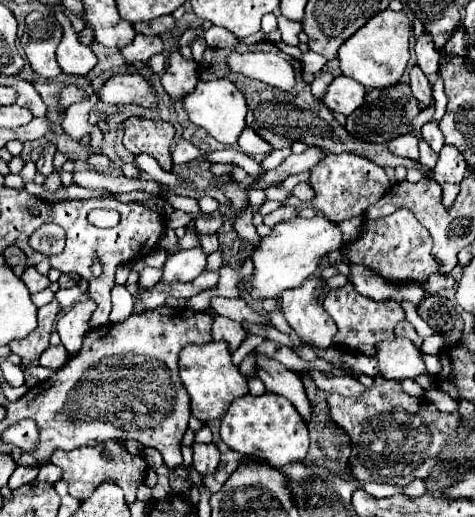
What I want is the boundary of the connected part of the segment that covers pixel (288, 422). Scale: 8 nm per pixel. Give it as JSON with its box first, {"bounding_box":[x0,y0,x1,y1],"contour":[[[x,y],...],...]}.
{"bounding_box":[221,392,309,468],"contour":[[[265,392],[261,396],[241,396],[231,402],[227,414],[221,418],[221,438],[223,442],[245,456],[263,458],[267,464],[281,468],[289,462],[303,460],[309,450],[309,430],[307,424],[301,420],[299,412],[287,398]]]}

